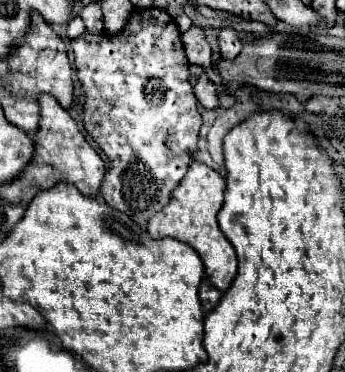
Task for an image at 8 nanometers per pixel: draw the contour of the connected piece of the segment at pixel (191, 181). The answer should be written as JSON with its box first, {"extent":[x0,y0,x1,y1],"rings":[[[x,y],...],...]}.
{"extent":[148,162,238,292],"rings":[[[192,162],[188,174],[182,178],[178,188],[174,188],[170,204],[162,212],[156,212],[148,222],[148,232],[152,238],[160,240],[164,236],[172,236],[192,246],[206,266],[206,276],[220,292],[226,292],[230,288],[238,270],[236,252],[216,222],[216,214],[224,202],[224,190],[226,190],[224,178],[216,170],[202,162]]]}

